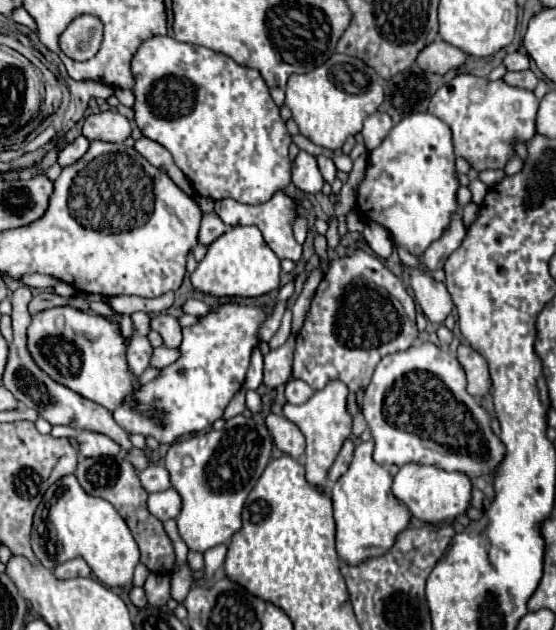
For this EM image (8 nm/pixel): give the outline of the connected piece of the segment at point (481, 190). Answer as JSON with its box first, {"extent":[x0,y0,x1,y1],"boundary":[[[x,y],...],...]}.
{"extent":[469,180,489,206],"boundary":[[[473,180],[473,182],[469,184],[469,188],[471,188],[471,192],[473,192],[473,202],[475,202],[477,206],[481,206],[489,188],[487,188],[481,180]]]}

